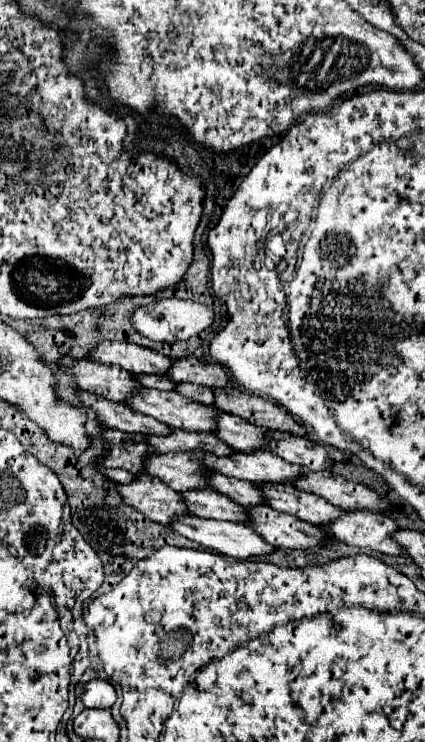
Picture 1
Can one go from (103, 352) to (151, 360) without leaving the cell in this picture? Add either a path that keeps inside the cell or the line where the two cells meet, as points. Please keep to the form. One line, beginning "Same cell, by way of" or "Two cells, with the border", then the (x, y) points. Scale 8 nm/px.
Same cell, by way of (127, 360)

